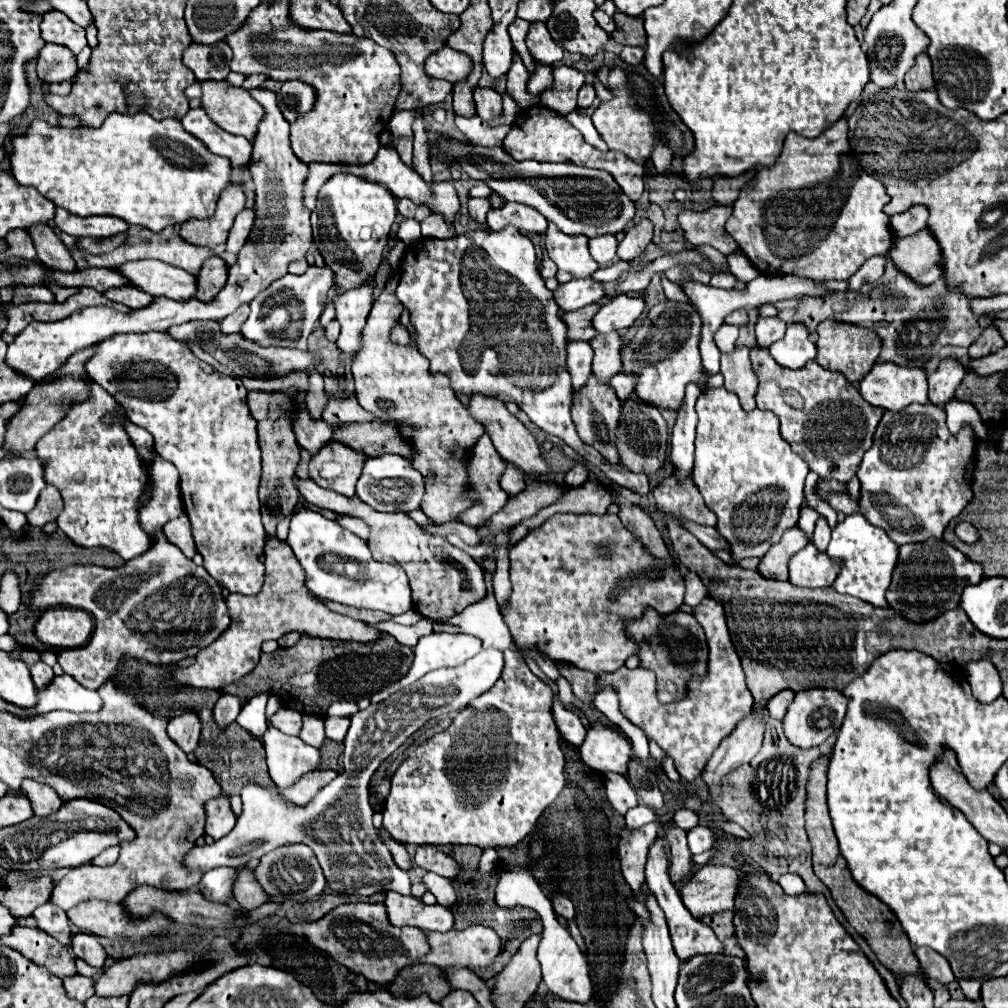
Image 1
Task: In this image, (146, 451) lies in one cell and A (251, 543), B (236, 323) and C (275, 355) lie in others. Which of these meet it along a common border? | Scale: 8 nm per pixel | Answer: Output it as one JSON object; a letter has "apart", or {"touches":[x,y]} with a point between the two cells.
{"A":{"touches":[147,431]},"B":"apart","C":"apart"}

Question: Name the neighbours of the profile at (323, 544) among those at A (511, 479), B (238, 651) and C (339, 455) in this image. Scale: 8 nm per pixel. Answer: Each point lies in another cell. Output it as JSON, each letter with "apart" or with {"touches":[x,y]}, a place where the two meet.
{"A":"apart","B":{"touches":[302,569]},"C":"apart"}

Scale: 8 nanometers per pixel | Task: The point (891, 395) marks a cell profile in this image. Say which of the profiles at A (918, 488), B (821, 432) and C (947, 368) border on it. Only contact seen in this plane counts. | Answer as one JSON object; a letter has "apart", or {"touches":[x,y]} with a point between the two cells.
{"A":{"touches":[906,405]},"B":{"touches":[866,401]},"C":{"touches":[928,389]}}

